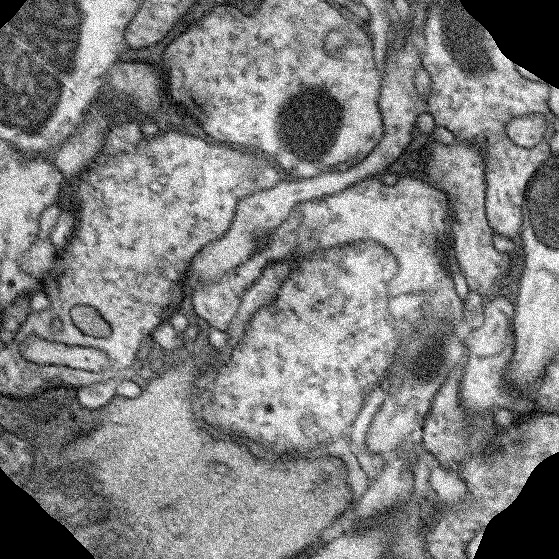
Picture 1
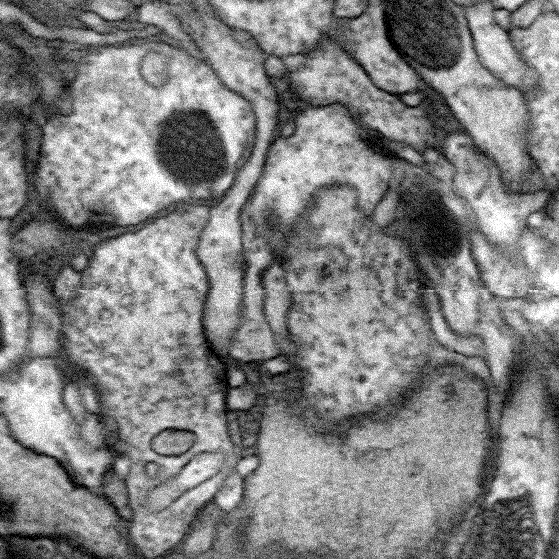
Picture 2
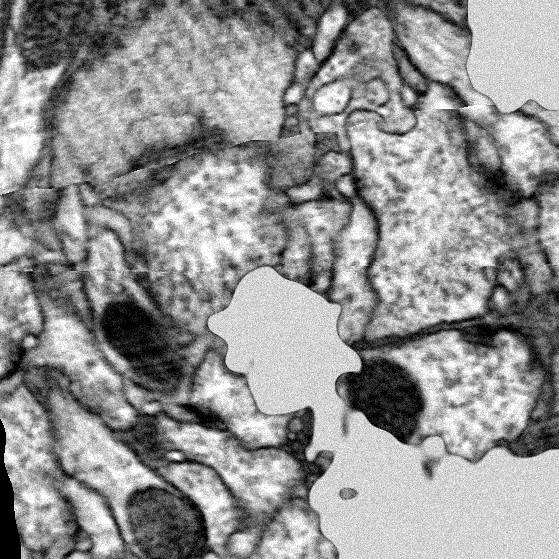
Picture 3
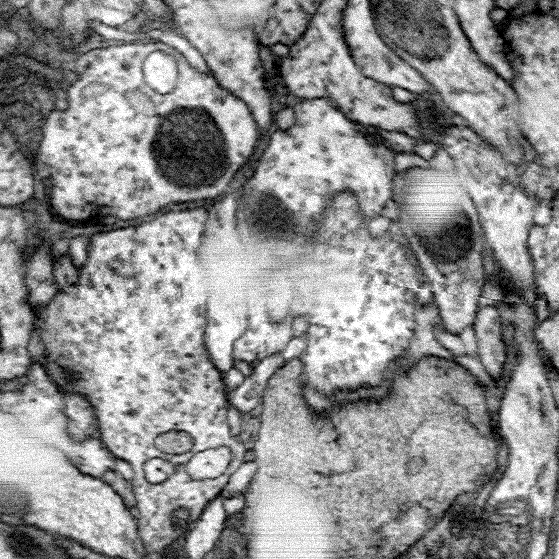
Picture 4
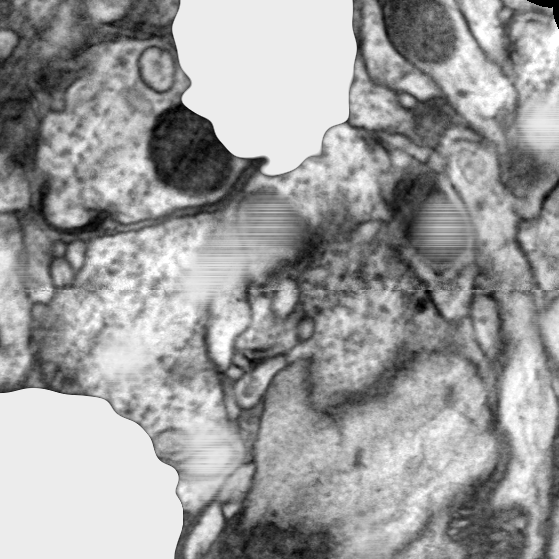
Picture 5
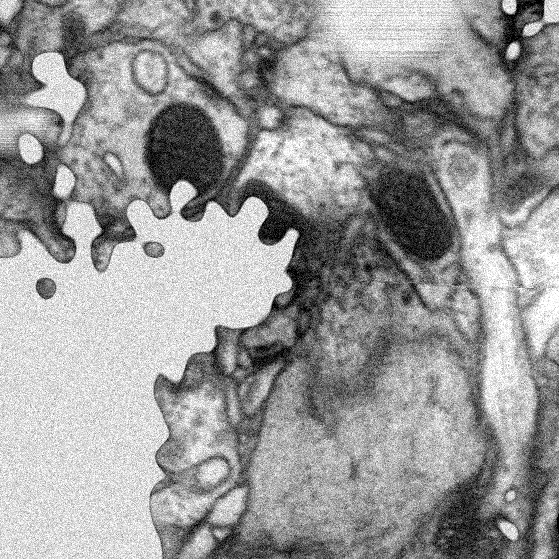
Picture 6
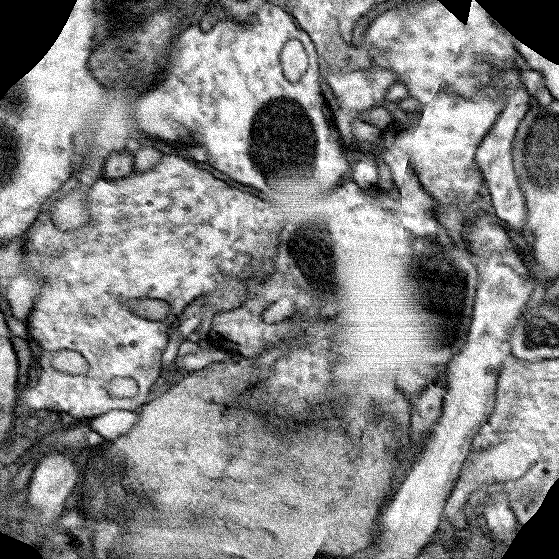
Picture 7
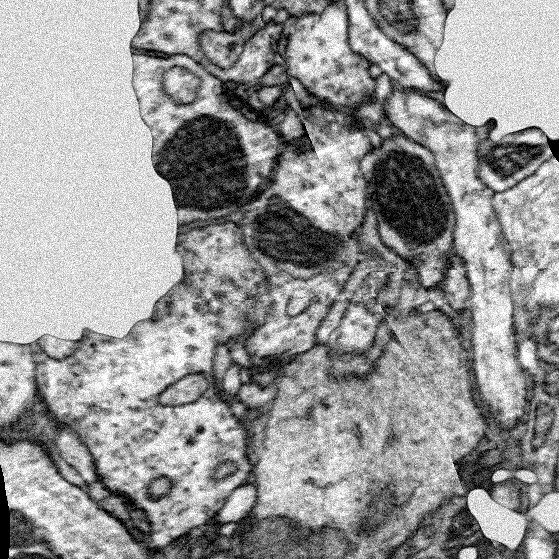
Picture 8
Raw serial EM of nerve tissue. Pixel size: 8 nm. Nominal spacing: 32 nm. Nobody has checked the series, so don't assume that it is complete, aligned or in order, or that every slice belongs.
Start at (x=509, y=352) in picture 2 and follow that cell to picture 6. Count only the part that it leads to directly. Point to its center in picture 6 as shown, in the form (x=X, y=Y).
(x=464, y=303)

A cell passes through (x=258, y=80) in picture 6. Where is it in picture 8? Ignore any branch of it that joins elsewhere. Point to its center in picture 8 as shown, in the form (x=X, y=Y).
(x=267, y=97)

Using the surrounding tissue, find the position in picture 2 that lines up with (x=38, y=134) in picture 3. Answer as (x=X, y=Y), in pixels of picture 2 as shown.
(x=505, y=433)

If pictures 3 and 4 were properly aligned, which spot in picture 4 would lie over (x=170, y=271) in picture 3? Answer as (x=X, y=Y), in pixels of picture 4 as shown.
(x=397, y=286)

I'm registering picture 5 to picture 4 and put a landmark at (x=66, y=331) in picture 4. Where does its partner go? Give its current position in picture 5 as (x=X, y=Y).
(x=66, y=329)

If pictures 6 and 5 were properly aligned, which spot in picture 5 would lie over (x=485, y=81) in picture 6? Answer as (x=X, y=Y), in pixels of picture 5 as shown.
(x=485, y=85)

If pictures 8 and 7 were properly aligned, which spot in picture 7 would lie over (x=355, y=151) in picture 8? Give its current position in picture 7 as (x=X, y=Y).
(x=414, y=226)

